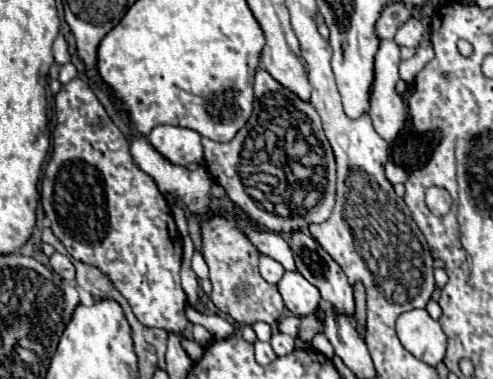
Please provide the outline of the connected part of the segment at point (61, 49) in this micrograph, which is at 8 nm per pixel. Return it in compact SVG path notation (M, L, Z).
M59 34L57 40L53 42L53 56L55 56L55 62L61 64L61 66L71 60L71 54L69 54L69 50L67 50L67 42L65 42L65 38L63 38L61 34Z

